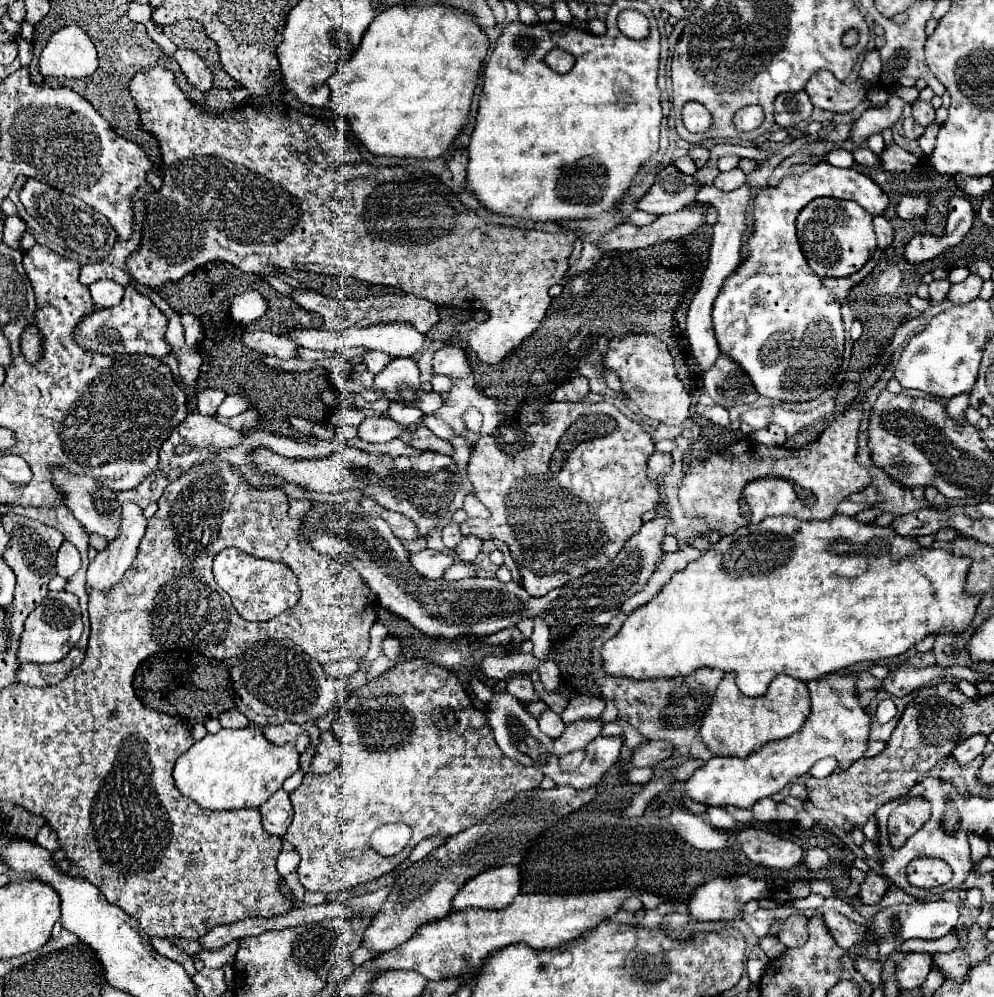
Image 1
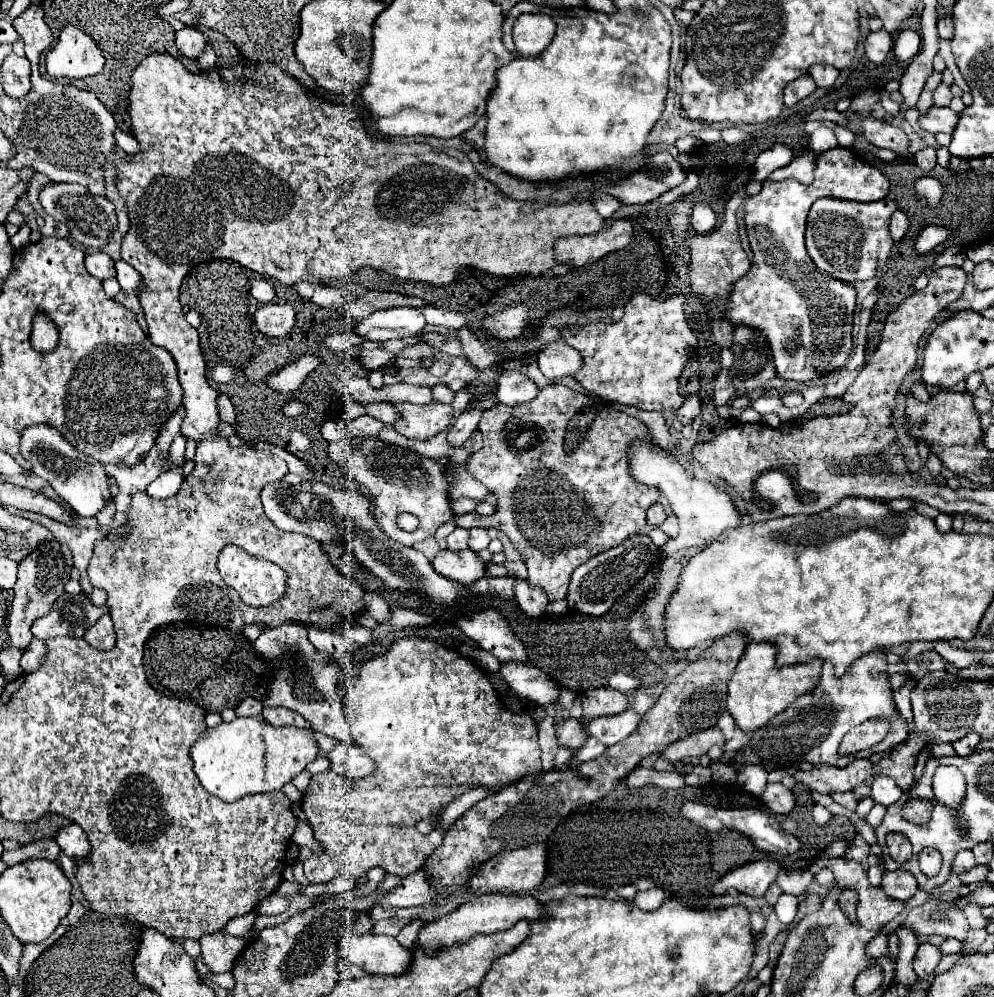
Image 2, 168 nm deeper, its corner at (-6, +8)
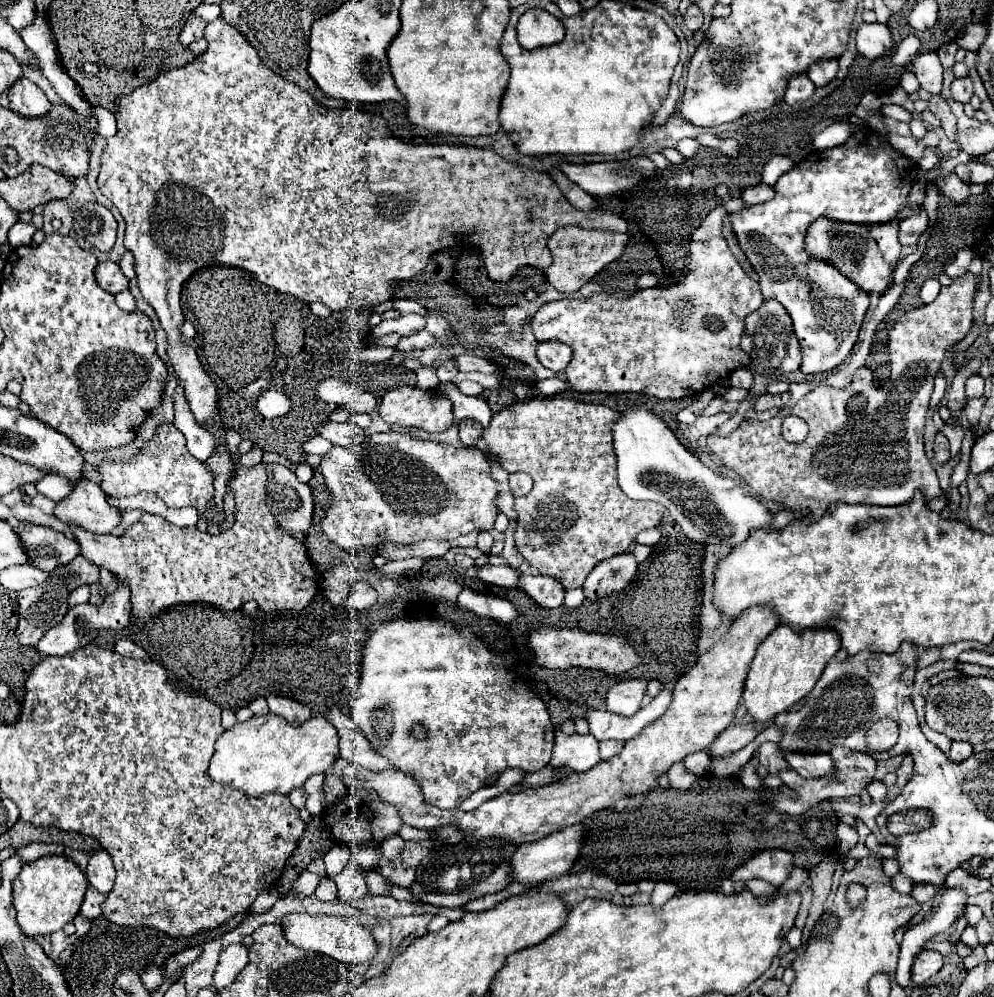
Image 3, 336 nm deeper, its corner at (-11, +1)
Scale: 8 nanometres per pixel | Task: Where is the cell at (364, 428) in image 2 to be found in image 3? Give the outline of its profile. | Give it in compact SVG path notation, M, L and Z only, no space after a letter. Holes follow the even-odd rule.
M331 421L319 427L319 435L331 441L333 445L341 445L341 447L351 447L365 439L365 433L361 427L351 423L331 423Z

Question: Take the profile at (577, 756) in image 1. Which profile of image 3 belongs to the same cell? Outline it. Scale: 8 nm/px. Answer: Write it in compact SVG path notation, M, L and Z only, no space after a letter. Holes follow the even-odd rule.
M601 741L599 743L599 751L601 751L601 759L611 759L613 755L617 755L621 751L623 743L617 741Z

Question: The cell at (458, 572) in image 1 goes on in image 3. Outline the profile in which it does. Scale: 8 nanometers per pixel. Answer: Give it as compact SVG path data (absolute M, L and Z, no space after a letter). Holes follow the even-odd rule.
M521 575L517 581L517 589L525 591L541 609L557 609L563 603L563 587L557 579L549 579L545 575Z

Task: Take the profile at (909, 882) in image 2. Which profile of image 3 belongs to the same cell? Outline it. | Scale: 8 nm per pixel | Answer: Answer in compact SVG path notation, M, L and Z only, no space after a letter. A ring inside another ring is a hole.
M917 883L917 885L913 885L913 891L911 891L911 897L913 897L917 903L927 903L927 901L931 901L935 895L937 895L937 887L933 887L933 885L929 885L929 883Z

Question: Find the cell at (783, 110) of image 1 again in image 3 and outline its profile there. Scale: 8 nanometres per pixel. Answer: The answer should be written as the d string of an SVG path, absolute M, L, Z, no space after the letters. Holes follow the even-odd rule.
M797 75L797 79L789 79L789 87L785 91L785 103L801 103L807 101L815 91L813 81L807 75Z

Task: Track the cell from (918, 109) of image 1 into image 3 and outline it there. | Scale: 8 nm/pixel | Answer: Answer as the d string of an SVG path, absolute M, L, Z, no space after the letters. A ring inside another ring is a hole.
M969 77L965 79L955 79L951 83L951 97L957 101L957 103L969 103L973 95L973 83Z

